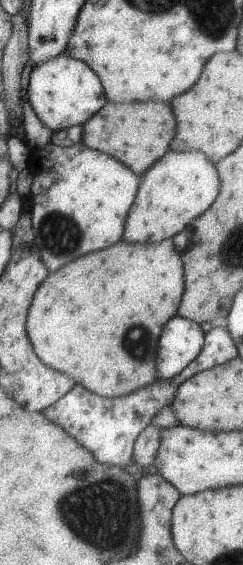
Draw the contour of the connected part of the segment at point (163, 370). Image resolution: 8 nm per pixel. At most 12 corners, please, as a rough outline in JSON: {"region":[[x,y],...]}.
{"region":[[178,314],[162,326],[158,380],[184,369],[202,347],[199,324]]}

